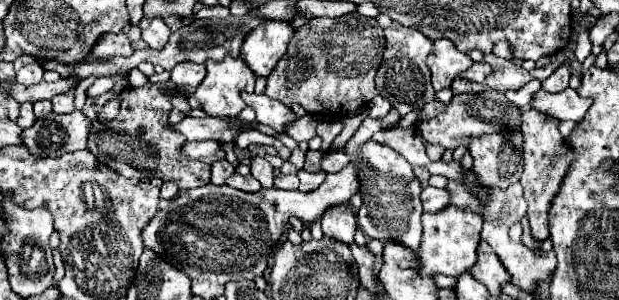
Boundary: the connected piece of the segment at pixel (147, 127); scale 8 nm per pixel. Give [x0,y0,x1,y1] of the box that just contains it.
[83,81,211,191]

